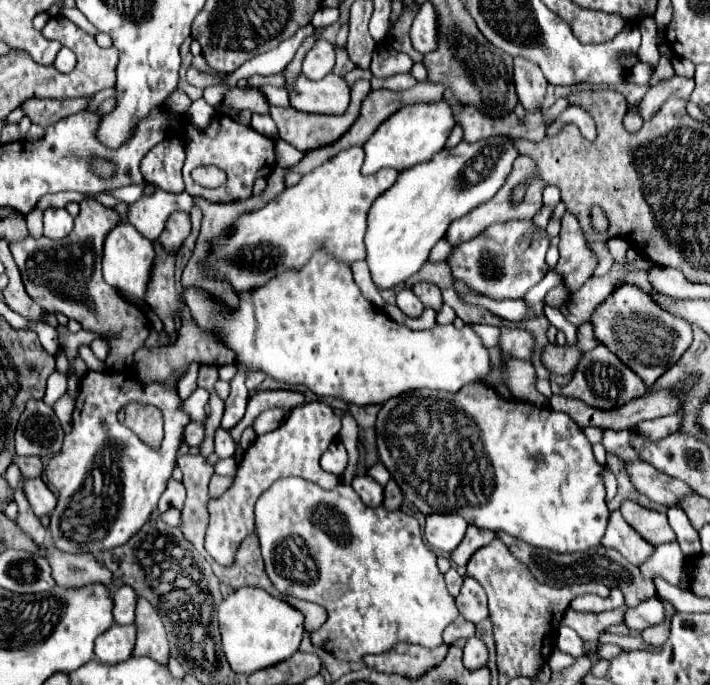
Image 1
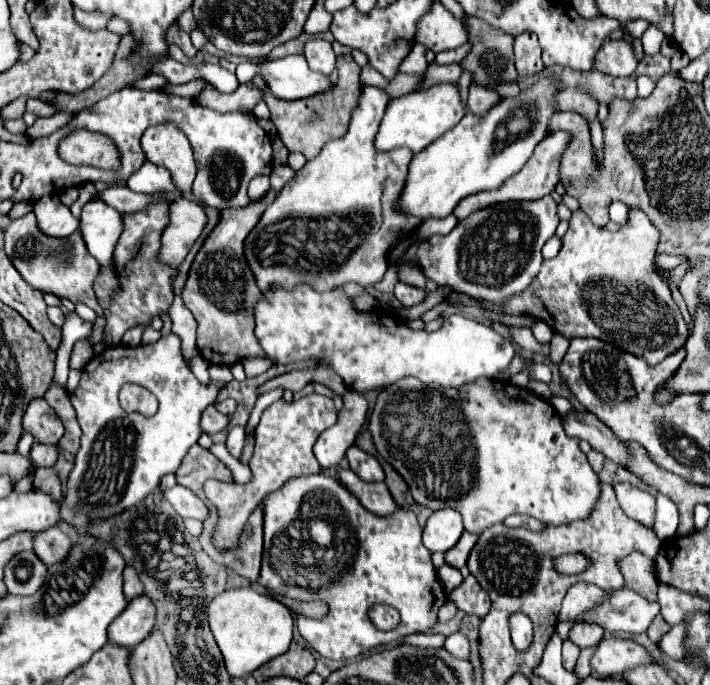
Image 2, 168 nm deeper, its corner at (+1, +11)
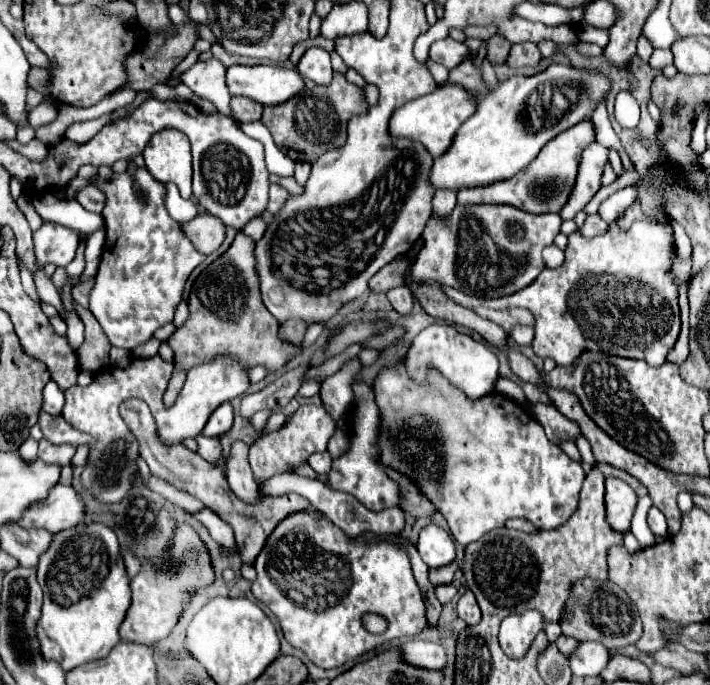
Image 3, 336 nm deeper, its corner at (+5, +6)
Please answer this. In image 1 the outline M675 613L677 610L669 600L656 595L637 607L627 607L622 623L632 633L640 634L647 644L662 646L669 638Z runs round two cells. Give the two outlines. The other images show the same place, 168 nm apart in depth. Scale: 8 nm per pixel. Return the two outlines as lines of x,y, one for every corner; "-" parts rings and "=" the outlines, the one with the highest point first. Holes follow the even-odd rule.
656,595
653,599
644,600
644,603
637,607
627,607
622,616
622,623
632,633
639,634
642,630
659,624
664,620
664,616
664,602
=
662,597
660,600
664,602
664,620
655,626
650,626
650,628
642,630
642,632
639,633
647,644
651,644
653,646
662,646
667,642
670,635
671,621
673,616
675,616
675,613
677,613
675,606
673,606
669,600
665,600
665,598

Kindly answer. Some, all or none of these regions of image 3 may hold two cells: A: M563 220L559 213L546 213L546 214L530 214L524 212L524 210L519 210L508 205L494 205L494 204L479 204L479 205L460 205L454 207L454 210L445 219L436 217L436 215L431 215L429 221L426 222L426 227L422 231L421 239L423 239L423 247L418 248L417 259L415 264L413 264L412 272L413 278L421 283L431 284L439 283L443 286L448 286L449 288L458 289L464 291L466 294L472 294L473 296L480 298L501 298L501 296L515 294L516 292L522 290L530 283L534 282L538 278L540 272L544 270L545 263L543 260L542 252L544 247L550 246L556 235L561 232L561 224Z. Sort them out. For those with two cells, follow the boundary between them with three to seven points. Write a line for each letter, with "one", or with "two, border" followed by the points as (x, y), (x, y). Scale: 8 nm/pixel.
A: one

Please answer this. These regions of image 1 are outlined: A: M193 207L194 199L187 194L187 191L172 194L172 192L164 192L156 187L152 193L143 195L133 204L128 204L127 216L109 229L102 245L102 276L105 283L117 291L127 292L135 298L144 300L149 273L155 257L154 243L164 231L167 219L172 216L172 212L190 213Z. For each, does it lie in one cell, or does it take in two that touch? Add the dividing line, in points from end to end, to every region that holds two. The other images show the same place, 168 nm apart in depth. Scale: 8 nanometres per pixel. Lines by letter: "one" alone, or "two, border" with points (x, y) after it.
A: two, border (123, 220), (127, 220), (146, 239), (154, 242)

